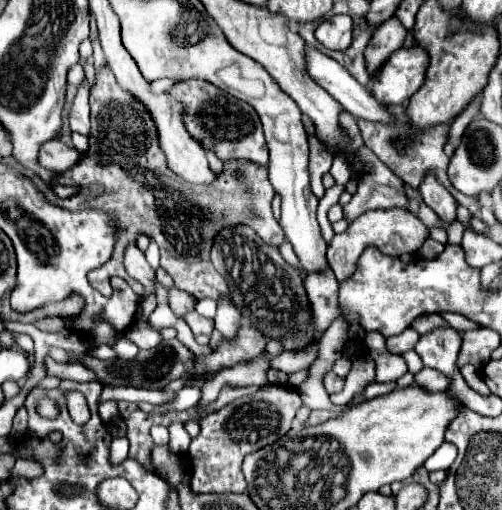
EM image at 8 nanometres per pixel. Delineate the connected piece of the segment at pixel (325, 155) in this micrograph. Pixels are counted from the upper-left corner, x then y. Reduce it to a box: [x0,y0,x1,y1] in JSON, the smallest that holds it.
[310,136,332,198]

